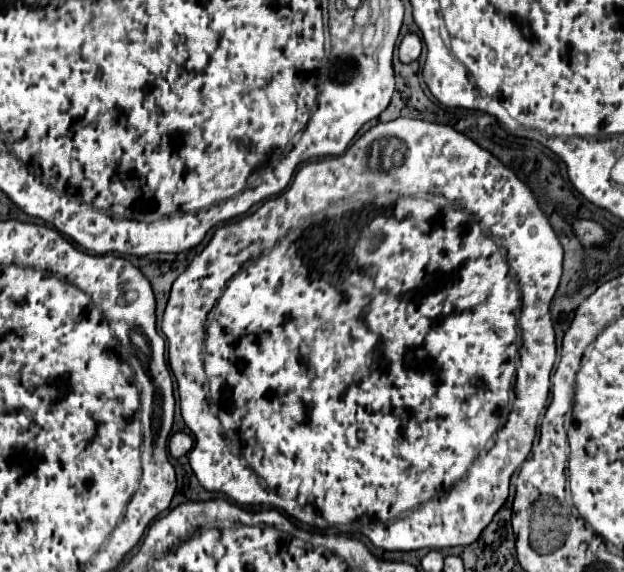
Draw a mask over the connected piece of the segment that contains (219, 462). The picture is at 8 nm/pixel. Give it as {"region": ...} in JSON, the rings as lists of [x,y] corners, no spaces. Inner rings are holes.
{"region":[[[405,117],[389,121],[389,123],[379,123],[379,125],[371,127],[367,133],[363,133],[343,155],[327,157],[323,161],[311,161],[311,163],[303,165],[297,171],[291,185],[281,195],[265,201],[253,215],[221,225],[215,231],[209,245],[189,263],[185,273],[181,273],[177,277],[177,281],[173,283],[171,295],[169,295],[169,303],[167,303],[167,309],[165,309],[165,315],[163,315],[163,323],[161,323],[161,331],[167,339],[167,347],[175,347],[175,351],[169,351],[169,363],[179,363],[181,355],[187,355],[187,351],[179,351],[179,347],[183,347],[183,343],[191,343],[191,361],[179,363],[179,367],[175,367],[175,371],[183,373],[181,379],[189,377],[191,393],[205,393],[205,389],[201,387],[201,379],[207,379],[207,383],[209,383],[207,393],[205,393],[207,395],[205,405],[191,405],[191,395],[179,395],[183,421],[195,437],[195,445],[189,453],[189,463],[191,463],[199,483],[207,491],[211,489],[211,491],[225,493],[237,505],[281,509],[285,513],[289,513],[291,517],[301,517],[303,523],[317,525],[317,527],[323,527],[323,529],[329,527],[329,525],[347,525],[349,531],[363,533],[365,537],[371,539],[371,543],[375,547],[381,547],[381,549],[387,549],[387,551],[415,551],[415,549],[423,549],[423,547],[441,549],[441,547],[455,547],[455,545],[473,543],[481,535],[481,531],[491,523],[493,515],[507,501],[511,475],[530,456],[533,439],[535,439],[535,433],[537,433],[537,423],[539,423],[539,417],[543,415],[545,405],[547,405],[549,387],[551,387],[549,377],[551,377],[551,369],[553,369],[553,363],[555,363],[555,351],[557,351],[553,321],[551,321],[551,313],[549,313],[549,303],[551,303],[551,299],[557,291],[559,279],[561,279],[561,271],[563,271],[561,265],[563,265],[563,247],[561,247],[555,231],[551,229],[547,217],[539,209],[531,189],[523,181],[519,181],[517,175],[509,167],[505,167],[499,159],[495,159],[489,151],[481,149],[477,143],[473,143],[469,137],[461,135],[459,131],[455,131],[449,125],[439,125],[439,123],[419,121],[419,119],[405,119]],[[385,171],[387,173],[391,171],[391,175],[387,175],[391,179],[381,179]],[[357,191],[369,191],[369,193],[355,195]],[[425,195],[443,195],[451,205],[441,209],[433,201],[425,199]]]}

